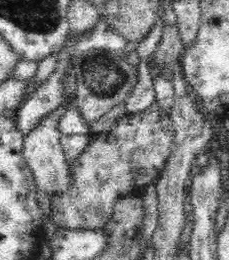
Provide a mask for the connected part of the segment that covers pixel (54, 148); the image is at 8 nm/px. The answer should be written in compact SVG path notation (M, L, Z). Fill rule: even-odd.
M76 98L71 105L61 106L56 112L49 114L29 135L24 136L23 157L27 168L33 173L36 189L47 194L65 192L71 188L71 168L68 167L68 159L64 155L60 143L59 122L65 116L69 108L76 106Z

